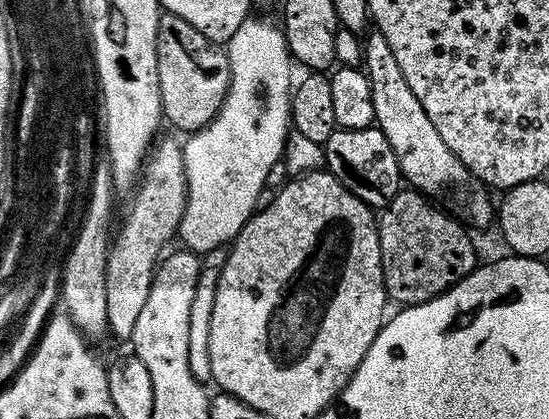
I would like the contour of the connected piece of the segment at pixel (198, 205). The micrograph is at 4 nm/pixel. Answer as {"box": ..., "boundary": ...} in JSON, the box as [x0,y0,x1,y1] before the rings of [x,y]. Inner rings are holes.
{"box":[177,19,292,254],"boundary":[[[247,19],[228,41],[226,56],[230,59],[230,85],[218,115],[204,128],[187,135],[181,145],[186,171],[186,212],[177,235],[191,252],[205,254],[214,248],[229,245],[237,237],[259,207],[258,195],[266,188],[268,169],[283,159],[290,122],[290,64],[292,57],[286,47],[285,35],[277,23]]]}

